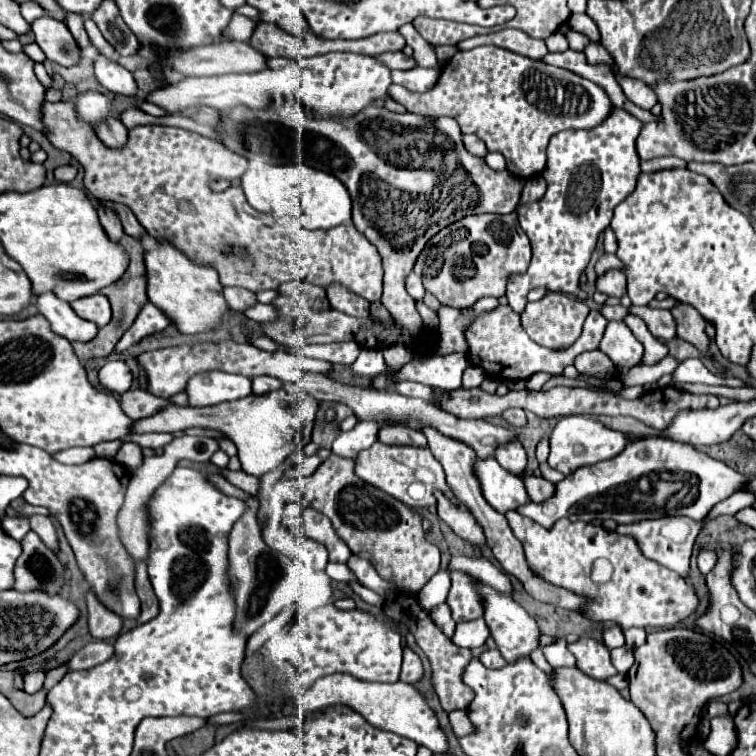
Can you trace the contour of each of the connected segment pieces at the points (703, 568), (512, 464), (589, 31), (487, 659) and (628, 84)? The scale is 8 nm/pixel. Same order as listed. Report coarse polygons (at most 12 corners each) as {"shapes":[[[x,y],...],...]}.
{"shapes":[[[701,549],[697,555],[701,575],[717,563],[715,551]],[[521,443],[499,447],[493,457],[513,475],[523,475],[527,453]],[[571,15],[569,23],[599,43],[599,29],[587,15]],[[487,649],[479,659],[489,669],[501,669],[507,661],[499,649]],[[639,81],[621,83],[631,103],[651,109],[657,103],[655,91]]]}

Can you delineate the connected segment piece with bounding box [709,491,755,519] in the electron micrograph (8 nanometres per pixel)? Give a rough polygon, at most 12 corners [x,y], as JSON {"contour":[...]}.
{"contour":[[737,491],[725,501],[717,503],[709,519],[717,515],[735,515],[751,507],[755,495]]}

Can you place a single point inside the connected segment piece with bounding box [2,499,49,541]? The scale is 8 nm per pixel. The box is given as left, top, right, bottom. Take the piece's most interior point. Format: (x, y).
(16, 527)

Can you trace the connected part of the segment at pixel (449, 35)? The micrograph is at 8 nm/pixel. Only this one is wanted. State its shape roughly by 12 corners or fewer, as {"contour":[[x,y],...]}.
{"contour":[[421,19],[412,22],[431,45],[457,45],[489,33],[475,25]]}

